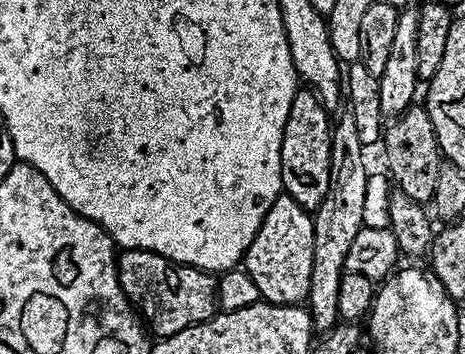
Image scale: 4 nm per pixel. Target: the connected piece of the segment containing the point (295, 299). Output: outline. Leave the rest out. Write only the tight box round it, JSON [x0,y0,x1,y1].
[243,196,313,305]

